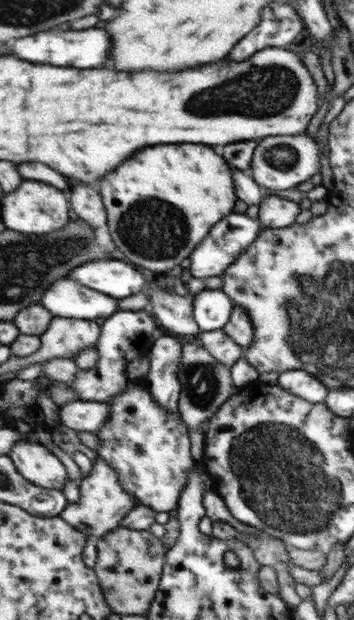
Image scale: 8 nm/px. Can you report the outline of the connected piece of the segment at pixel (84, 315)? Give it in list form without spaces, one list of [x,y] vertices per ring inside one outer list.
[[[69,275],[53,283],[45,292],[40,304],[45,305],[54,317],[75,320],[107,320],[121,311],[119,299],[85,288]]]

